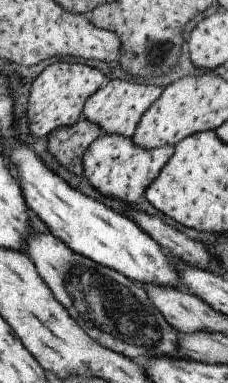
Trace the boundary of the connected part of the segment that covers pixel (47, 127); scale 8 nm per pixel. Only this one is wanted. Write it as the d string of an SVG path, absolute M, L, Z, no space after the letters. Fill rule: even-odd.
M58 61L44 68L30 86L28 108L26 108L30 134L42 138L51 130L73 125L82 117L84 101L107 81L102 71L79 63L69 64Z

